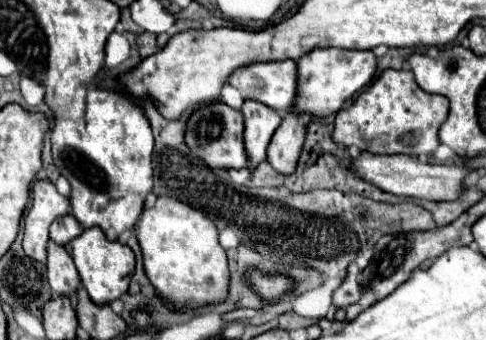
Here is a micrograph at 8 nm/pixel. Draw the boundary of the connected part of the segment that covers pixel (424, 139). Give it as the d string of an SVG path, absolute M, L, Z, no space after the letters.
M387 69L355 101L347 103L335 117L333 141L343 147L357 147L373 155L433 155L439 147L437 131L449 111L447 99L417 87L407 69Z

